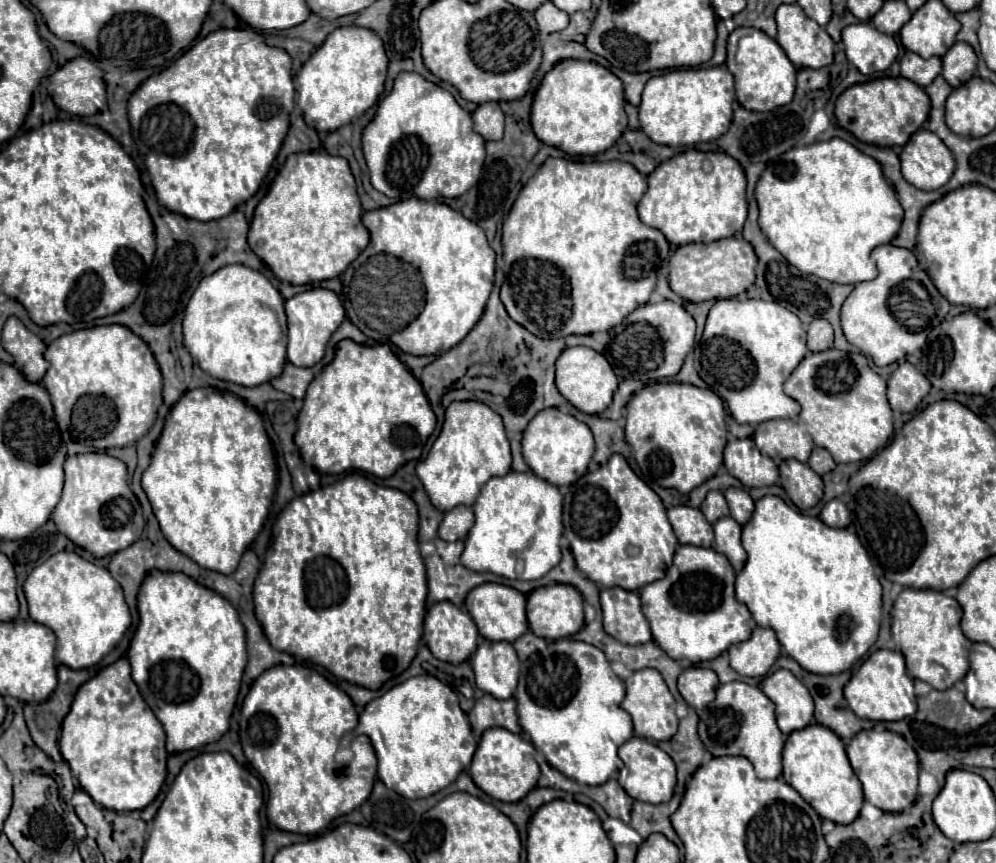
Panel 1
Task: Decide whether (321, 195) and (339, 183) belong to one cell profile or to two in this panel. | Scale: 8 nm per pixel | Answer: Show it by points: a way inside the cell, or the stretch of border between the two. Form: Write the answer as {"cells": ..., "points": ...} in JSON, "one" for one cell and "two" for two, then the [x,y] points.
{"cells":"one","points":[[329,185]]}

